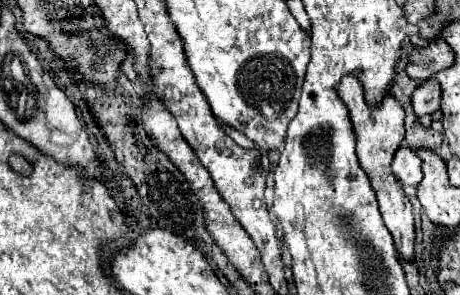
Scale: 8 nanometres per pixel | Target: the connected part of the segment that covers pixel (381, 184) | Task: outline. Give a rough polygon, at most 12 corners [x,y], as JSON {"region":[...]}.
{"region":[[358,73],[342,77],[356,155],[400,257],[414,261],[414,215],[390,169],[404,141],[392,95],[370,107]]}

